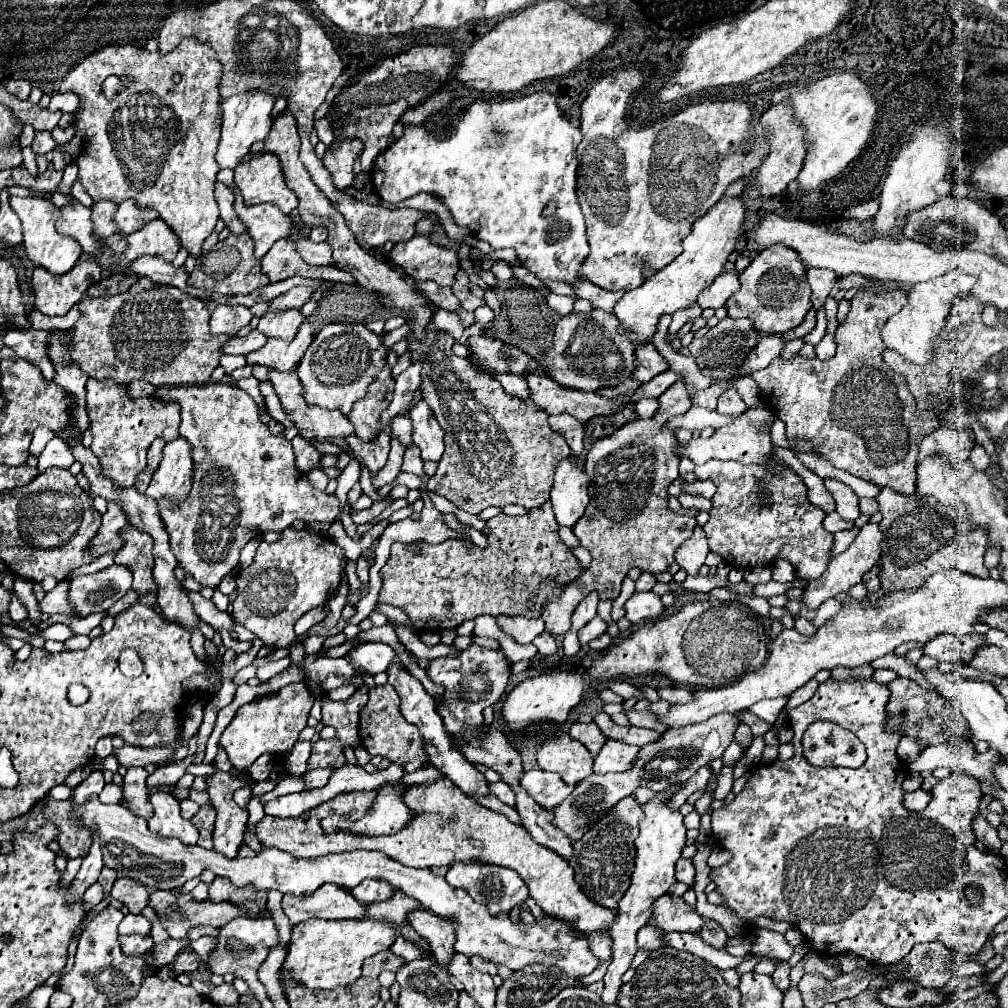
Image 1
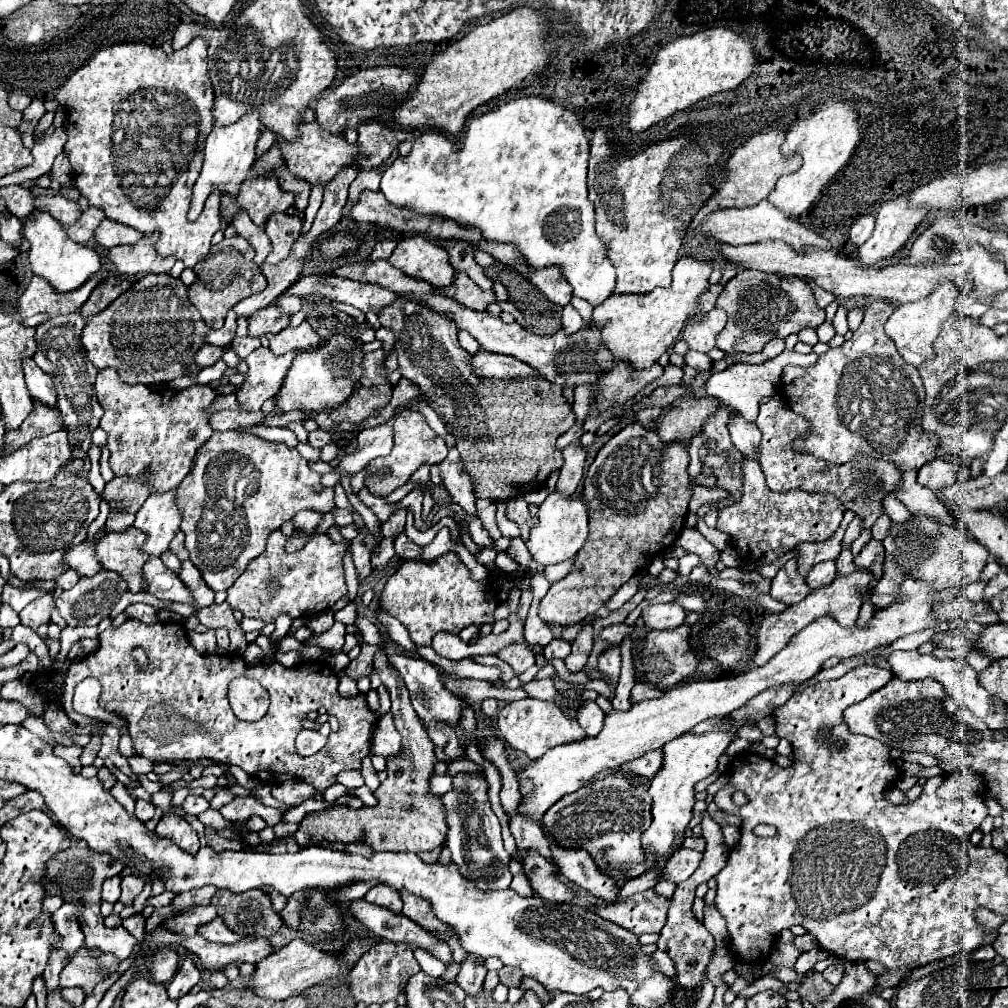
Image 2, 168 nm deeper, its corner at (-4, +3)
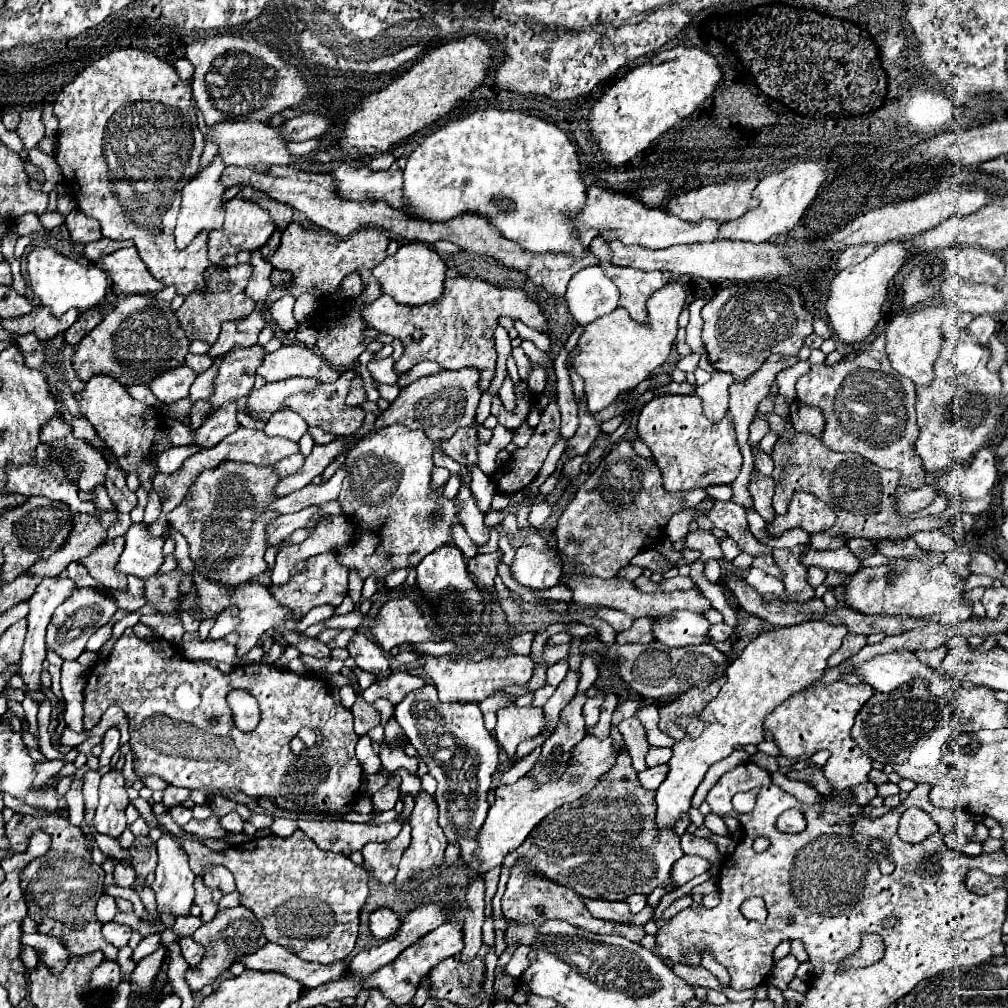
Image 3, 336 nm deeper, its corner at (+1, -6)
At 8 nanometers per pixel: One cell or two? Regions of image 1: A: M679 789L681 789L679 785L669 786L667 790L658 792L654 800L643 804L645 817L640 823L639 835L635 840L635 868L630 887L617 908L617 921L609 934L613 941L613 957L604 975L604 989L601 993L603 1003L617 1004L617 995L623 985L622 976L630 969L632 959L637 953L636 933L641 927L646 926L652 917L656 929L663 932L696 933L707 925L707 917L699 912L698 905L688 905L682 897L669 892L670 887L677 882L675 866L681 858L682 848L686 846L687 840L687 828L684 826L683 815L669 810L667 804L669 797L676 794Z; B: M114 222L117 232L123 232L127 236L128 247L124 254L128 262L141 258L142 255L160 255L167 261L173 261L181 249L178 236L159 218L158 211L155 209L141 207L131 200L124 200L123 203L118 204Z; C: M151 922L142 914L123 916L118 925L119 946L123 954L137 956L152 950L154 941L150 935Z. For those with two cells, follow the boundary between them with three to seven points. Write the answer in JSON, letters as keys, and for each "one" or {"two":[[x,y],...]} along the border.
{"A":{"two":[[668,892],[662,894],[653,903],[652,916]]},"B":{"two":[[158,218],[150,220],[140,229],[134,230],[127,236]]},"C":{"two":[[149,934],[125,933],[119,935]]}}

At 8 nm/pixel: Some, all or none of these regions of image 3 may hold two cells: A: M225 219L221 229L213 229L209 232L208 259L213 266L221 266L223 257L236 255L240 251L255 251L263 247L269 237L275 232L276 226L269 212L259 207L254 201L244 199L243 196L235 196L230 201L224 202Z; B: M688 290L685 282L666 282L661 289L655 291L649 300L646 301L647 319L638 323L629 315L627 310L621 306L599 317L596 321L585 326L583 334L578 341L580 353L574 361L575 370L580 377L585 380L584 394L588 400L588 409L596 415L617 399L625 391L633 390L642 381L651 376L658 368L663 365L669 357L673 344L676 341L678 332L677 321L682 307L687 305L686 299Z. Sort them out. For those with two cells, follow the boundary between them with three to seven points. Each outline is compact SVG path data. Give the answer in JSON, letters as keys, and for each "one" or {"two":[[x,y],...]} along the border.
{"A":"one","B":"one"}

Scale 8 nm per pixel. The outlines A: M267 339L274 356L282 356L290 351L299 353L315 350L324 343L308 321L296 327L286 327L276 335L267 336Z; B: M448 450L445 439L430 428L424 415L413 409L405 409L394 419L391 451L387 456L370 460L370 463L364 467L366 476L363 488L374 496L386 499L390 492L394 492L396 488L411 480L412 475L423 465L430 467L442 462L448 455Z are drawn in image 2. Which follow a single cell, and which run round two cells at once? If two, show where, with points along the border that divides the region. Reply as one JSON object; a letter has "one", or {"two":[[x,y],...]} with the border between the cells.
{"A":"one","B":"one"}

